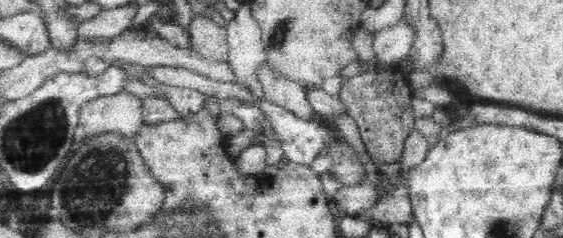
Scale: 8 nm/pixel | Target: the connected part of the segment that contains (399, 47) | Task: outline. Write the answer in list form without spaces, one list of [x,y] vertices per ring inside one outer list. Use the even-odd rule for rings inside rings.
[[[403,21],[396,27],[385,29],[374,36],[373,50],[375,61],[379,64],[387,64],[391,67],[399,67],[399,62],[405,59],[409,46],[411,46],[411,29]]]

